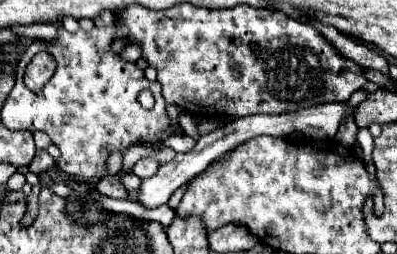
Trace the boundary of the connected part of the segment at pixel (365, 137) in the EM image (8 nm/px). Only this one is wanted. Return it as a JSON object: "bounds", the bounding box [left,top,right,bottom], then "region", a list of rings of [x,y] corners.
{"bounds":[357,128,374,163],"region":[[[360,128],[357,134],[357,142],[363,151],[365,163],[372,160],[372,145],[374,145],[372,141],[374,141],[374,137],[370,135],[368,128]]]}

